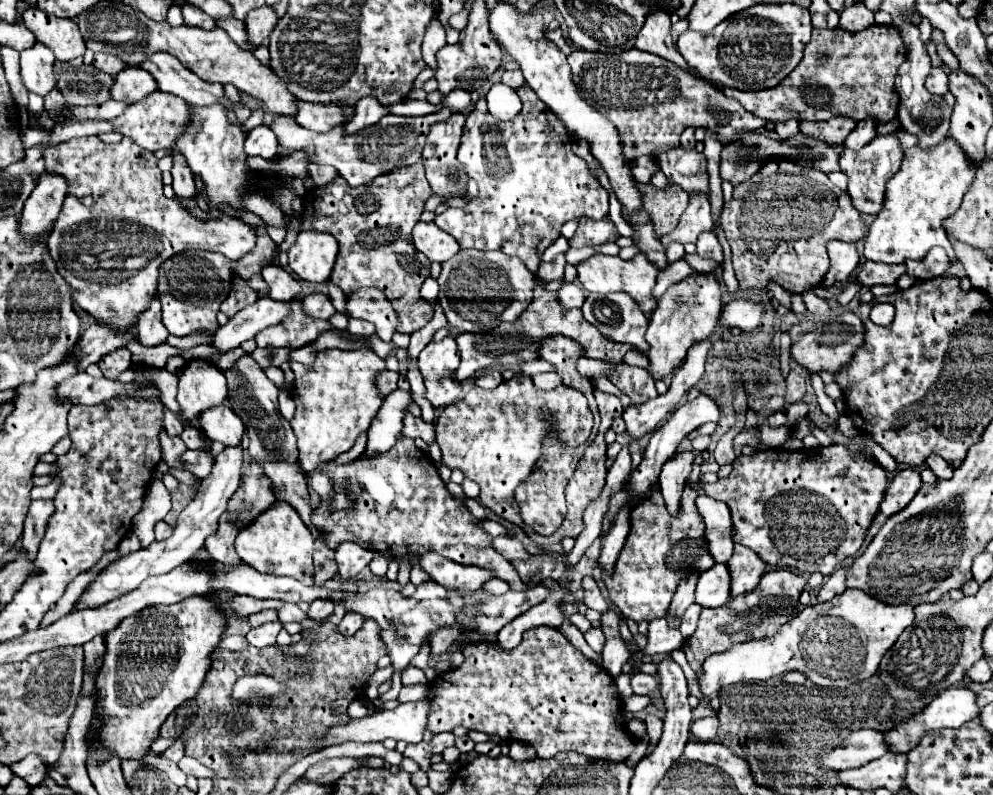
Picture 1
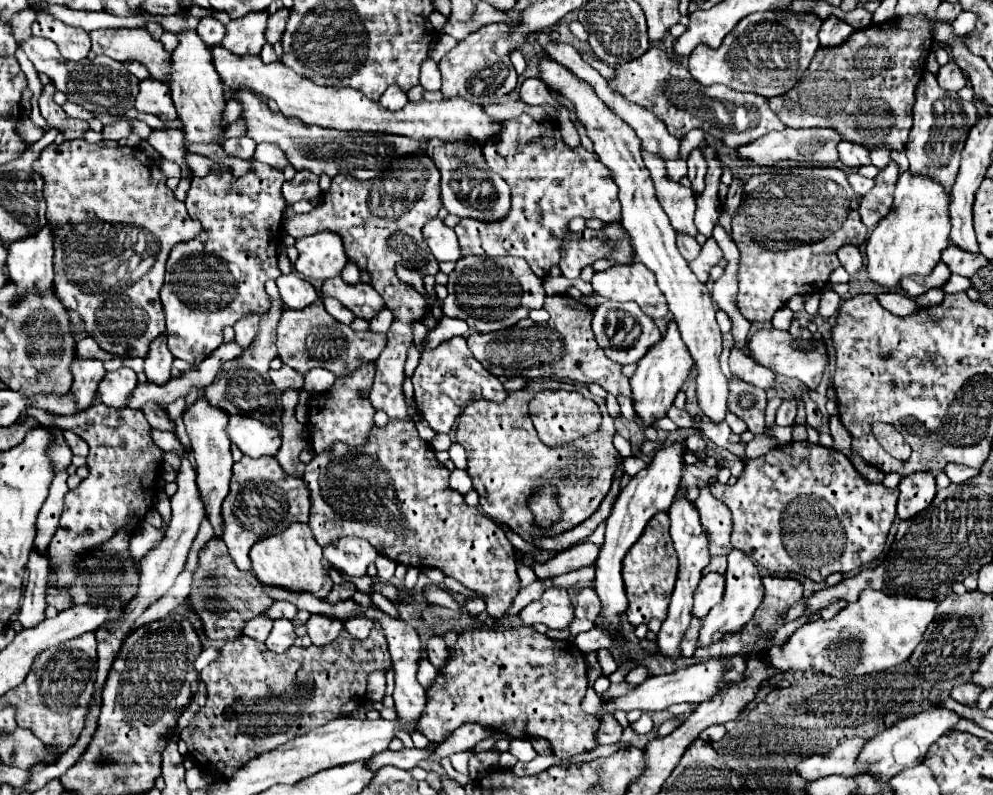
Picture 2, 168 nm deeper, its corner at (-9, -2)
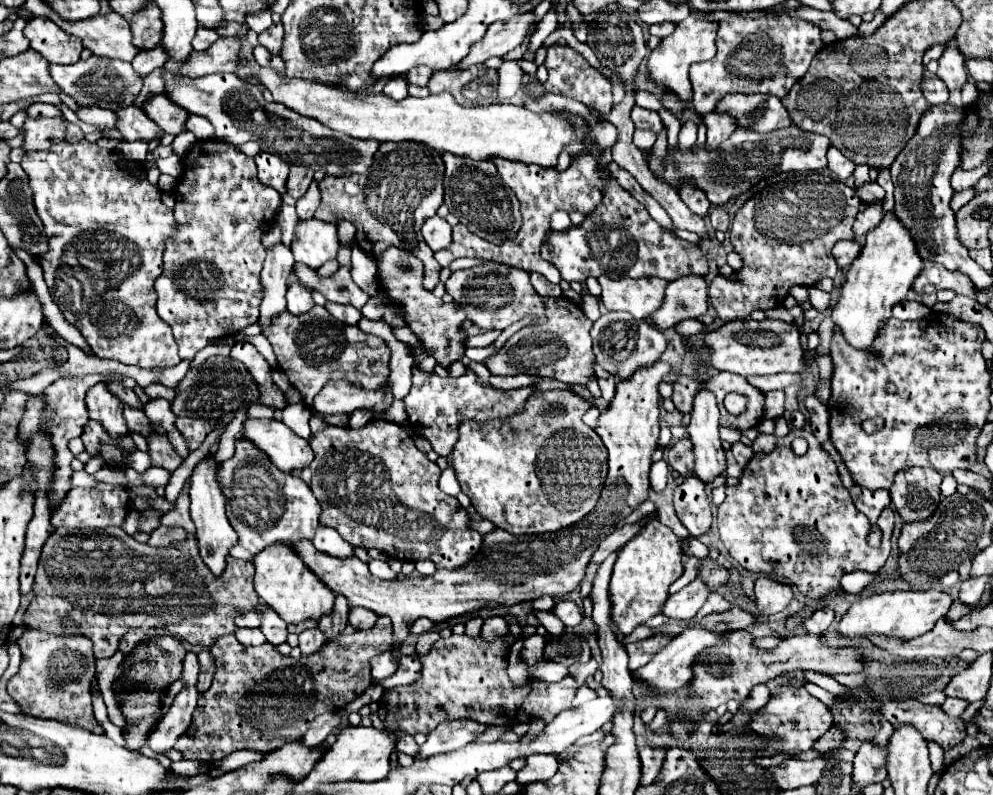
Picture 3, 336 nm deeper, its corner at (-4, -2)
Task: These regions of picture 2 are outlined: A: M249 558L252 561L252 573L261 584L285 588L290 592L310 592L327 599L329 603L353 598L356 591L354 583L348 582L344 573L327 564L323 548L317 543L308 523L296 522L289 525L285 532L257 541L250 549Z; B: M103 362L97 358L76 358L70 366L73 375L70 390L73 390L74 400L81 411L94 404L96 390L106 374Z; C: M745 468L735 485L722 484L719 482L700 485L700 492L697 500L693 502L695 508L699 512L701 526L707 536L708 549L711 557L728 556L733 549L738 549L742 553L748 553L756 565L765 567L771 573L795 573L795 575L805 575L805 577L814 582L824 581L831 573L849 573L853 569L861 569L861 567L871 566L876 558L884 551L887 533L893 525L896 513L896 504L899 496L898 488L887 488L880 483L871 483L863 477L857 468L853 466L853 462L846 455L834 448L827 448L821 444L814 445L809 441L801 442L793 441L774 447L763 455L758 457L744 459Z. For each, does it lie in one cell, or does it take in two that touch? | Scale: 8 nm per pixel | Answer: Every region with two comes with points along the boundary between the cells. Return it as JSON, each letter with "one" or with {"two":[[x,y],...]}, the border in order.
{"A":{"two":[[327,564],[327,572],[332,581],[332,586],[326,598]]},"B":"one","C":{"two":[[707,484],[708,490],[729,509],[732,520],[730,542],[734,547]]}}

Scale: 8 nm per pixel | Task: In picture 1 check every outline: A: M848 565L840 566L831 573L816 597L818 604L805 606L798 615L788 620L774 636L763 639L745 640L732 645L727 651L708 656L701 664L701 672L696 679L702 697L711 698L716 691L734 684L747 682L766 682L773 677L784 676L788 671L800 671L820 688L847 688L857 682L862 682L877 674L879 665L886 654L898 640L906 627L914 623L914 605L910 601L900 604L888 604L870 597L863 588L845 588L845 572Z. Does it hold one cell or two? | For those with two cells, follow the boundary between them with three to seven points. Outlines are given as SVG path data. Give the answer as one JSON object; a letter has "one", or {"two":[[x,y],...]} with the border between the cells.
{"A":{"two":[[845,590],[827,602],[818,604]]}}

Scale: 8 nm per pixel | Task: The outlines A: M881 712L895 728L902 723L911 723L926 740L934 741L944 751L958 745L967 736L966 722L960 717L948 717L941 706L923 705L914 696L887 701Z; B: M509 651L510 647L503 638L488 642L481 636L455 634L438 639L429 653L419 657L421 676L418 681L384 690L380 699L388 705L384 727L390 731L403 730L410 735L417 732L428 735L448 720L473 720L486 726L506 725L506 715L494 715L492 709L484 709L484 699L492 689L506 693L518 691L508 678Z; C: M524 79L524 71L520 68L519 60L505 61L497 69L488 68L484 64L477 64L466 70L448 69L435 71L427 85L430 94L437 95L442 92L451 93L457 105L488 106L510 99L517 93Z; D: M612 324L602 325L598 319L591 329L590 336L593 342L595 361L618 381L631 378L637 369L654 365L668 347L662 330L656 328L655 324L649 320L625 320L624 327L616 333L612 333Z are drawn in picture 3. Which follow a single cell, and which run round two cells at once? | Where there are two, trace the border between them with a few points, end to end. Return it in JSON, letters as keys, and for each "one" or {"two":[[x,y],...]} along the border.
{"A":"one","B":"one","C":{"two":[[498,70],[496,96],[498,102]]},"D":"one"}

